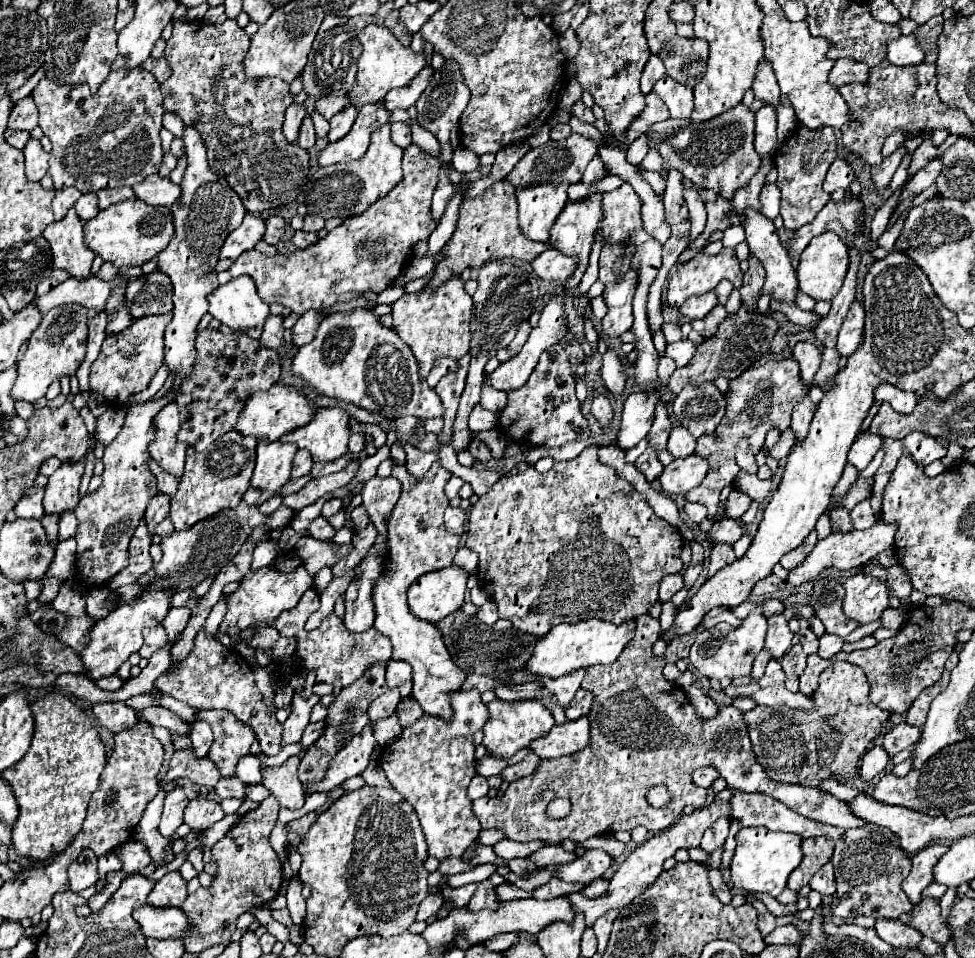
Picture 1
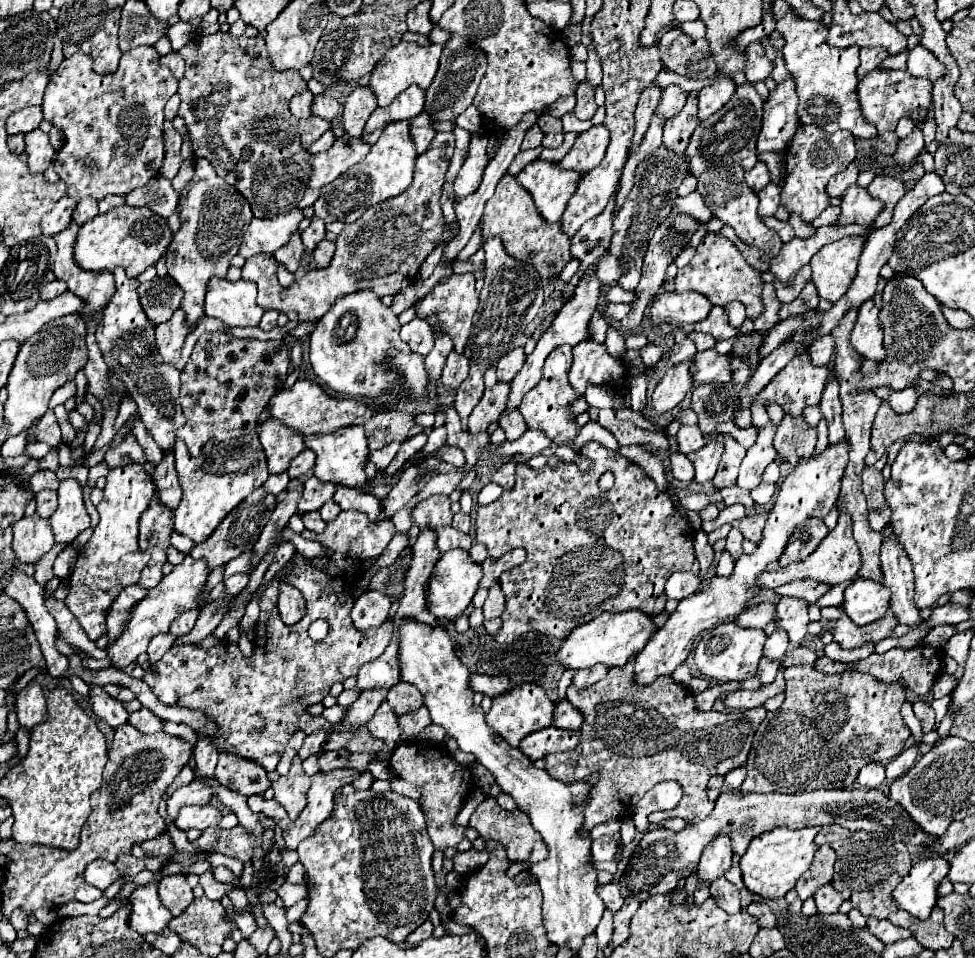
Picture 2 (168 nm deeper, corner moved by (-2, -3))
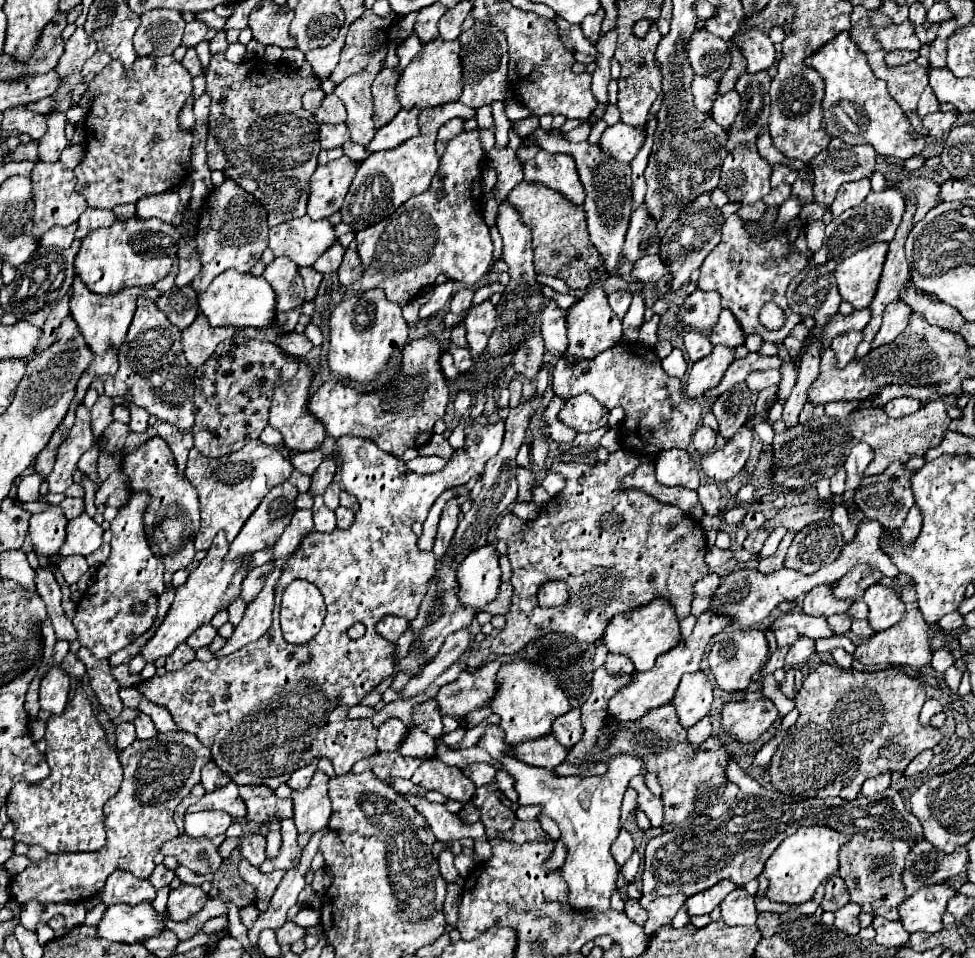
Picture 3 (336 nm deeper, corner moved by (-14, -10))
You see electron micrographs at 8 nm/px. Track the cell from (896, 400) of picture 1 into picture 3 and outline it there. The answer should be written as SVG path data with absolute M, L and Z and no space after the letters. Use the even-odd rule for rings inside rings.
M898 397L898 399L892 399L884 405L884 411L890 417L906 417L906 415L916 413L918 409L920 409L920 401L912 399L912 397Z

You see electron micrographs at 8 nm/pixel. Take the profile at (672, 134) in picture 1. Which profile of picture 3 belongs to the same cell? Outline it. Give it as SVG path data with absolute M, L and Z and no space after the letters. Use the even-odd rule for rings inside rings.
M742 73L736 81L736 91L742 97L742 109L736 123L728 129L728 149L734 151L736 145L746 143L756 145L756 135L768 125L770 117L770 77L768 73Z

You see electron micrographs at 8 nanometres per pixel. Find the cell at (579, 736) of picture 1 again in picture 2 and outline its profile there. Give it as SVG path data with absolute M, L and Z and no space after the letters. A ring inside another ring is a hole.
M550 726L524 738L524 742L520 742L518 748L528 758L538 760L538 758L546 758L552 752L574 750L580 744L578 740L580 740L580 732L570 732L570 730L560 730L556 726Z

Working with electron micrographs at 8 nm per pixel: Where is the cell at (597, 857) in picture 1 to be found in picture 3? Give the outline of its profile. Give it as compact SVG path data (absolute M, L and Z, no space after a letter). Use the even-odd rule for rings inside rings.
M622 829L620 835L616 837L616 841L612 843L612 855L614 855L616 863L624 865L628 861L628 857L632 855L632 851L634 851L634 839L632 839L630 831Z

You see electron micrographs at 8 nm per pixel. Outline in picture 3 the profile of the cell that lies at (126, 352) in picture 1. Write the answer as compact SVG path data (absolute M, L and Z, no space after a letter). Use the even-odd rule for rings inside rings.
M200 313L196 321L182 331L182 345L186 359L192 367L200 367L222 343L224 339L232 337L238 329L228 329L228 327L210 327L208 319Z

